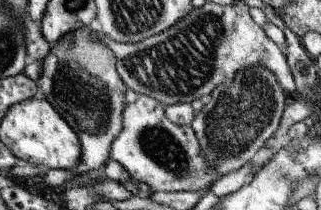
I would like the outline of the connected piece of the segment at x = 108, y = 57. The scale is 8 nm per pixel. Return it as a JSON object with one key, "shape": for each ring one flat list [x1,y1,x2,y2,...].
{"shape":[[95,26,88,28,76,29,69,32,68,35,62,35,60,39,52,44,49,53,41,60,41,72,37,80,37,86,40,86,43,97,50,103,50,106,62,117,63,121,74,131,78,137,81,157,76,166,67,169,46,169,46,173,42,178,43,185,46,190,50,188,50,192,60,191,65,183,72,181,77,175,82,175,90,171,102,169,105,162,109,159,109,150,114,137,120,132,121,118,124,105,124,90,122,84,116,76,116,86,110,84,110,88,106,86,106,82,102,82,99,76,110,68,112,60,111,50,96,38,91,38,90,31,94,32]]}

